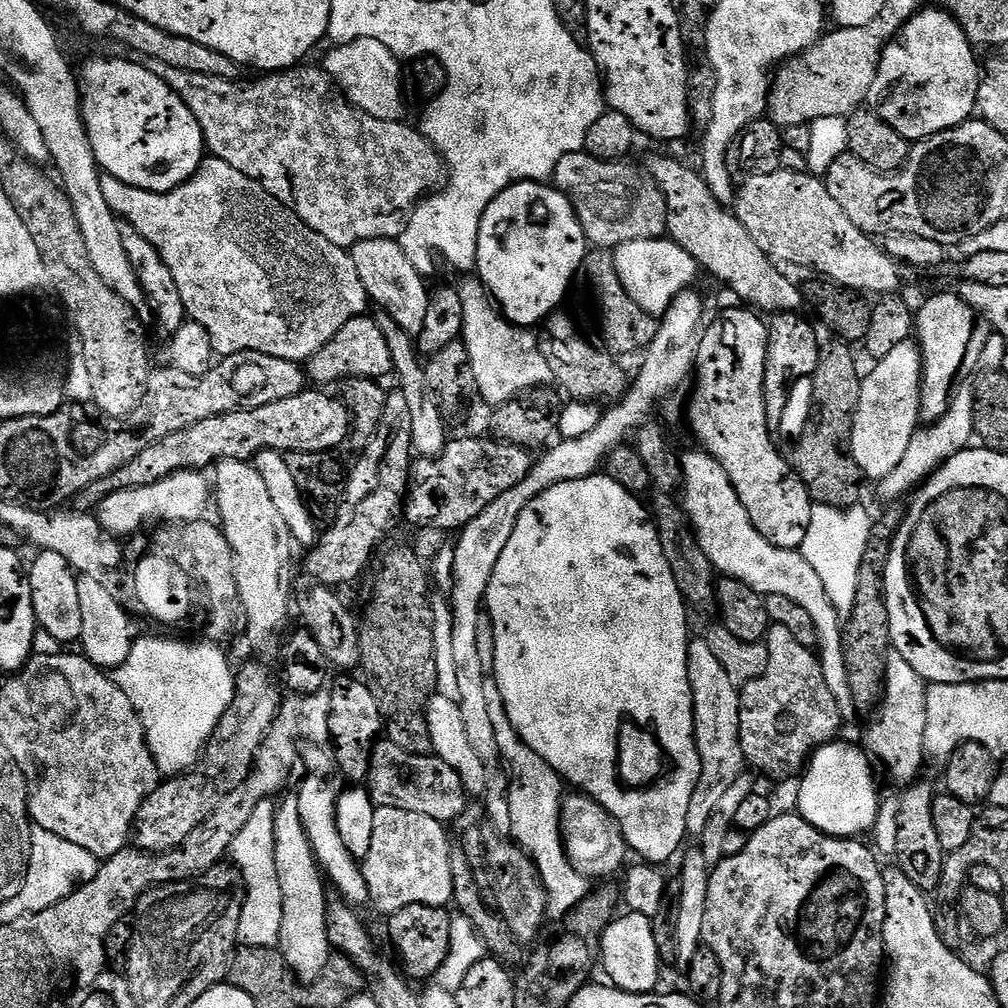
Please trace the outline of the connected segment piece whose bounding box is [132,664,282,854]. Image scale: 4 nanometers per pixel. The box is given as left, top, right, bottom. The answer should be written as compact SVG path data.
M252 664L235 673L236 693L234 702L222 714L214 734L200 750L195 764L183 774L177 774L156 785L146 798L132 829L132 840L141 852L159 854L173 852L214 810L225 800L226 794L234 794L238 786L252 773L256 755L264 741L264 735L272 729L276 715L280 713L282 695L276 689L272 676L260 664Z

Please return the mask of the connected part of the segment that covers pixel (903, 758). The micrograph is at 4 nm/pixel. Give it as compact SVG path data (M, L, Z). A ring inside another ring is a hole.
M895 650L889 651L887 677L884 679L884 698L878 717L868 728L862 746L879 764L888 770L891 780L909 787L917 781L922 760L926 758L924 736L926 728L927 683L912 666Z

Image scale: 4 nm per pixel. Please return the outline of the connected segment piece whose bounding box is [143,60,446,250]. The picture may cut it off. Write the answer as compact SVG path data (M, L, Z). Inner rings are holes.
M144 60L143 65L146 70L150 70L158 78L162 78L162 82L166 82L166 86L170 86L186 102L186 106L194 114L194 118L202 130L204 143L211 155L216 156L222 162L227 162L229 166L234 166L234 170L242 170L251 180L258 181L271 196L278 198L296 212L298 218L302 218L302 222L306 222L306 226L310 226L310 230L322 234L322 238L326 238L326 242L334 242L334 246L339 248L351 250L358 242L366 242L374 238L399 240L401 234L406 230L408 220L417 204L433 190L439 189L445 179L444 160L440 156L439 150L429 142L419 127L411 128L408 122L383 120L366 114L366 110L354 106L344 97L343 92L336 87L336 83L330 79L323 67L297 66L283 72L261 75L257 84L244 84L245 82L235 80L210 78L206 74L190 74L190 70L174 70L174 66L165 66L164 63L157 60Z

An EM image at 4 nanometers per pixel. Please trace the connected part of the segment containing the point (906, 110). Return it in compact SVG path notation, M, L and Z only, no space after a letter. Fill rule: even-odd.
M939 6L923 8L886 46L867 99L871 111L876 112L882 122L894 126L894 130L909 142L924 140L942 130L965 124L977 111L976 99L982 75L981 65L976 65L975 51L977 49L962 26L947 10Z

